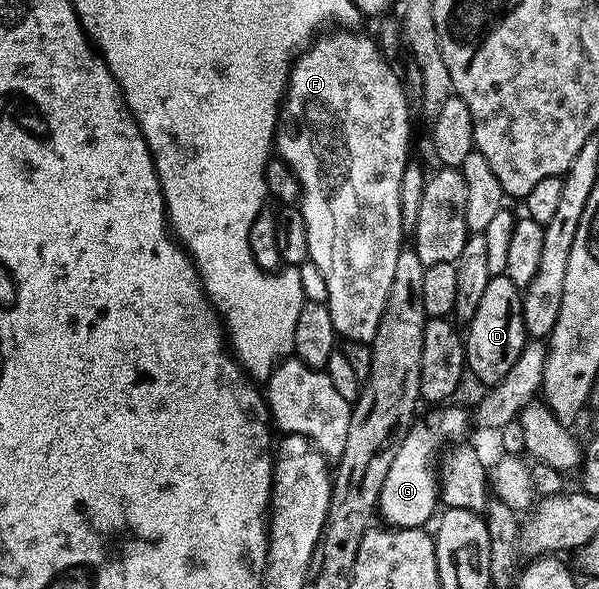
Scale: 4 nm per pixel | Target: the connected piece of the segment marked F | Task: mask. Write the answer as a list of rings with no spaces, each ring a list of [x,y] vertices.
[[[338,27],[333,31],[323,32],[294,58],[290,67],[290,78],[286,84],[286,93],[282,97],[282,107],[278,111],[278,123],[274,126],[274,149],[277,156],[287,161],[302,188],[300,208],[304,215],[304,223],[308,231],[308,251],[316,267],[324,275],[328,287],[326,306],[330,308],[332,323],[339,338],[346,341],[369,343],[376,335],[376,327],[380,327],[380,319],[384,315],[384,307],[388,303],[388,291],[392,287],[392,275],[396,271],[396,259],[404,247],[402,220],[400,219],[400,183],[404,179],[410,157],[410,101],[406,98],[407,86],[403,78],[394,74],[391,63],[377,40],[366,33],[354,33],[353,28]]]

